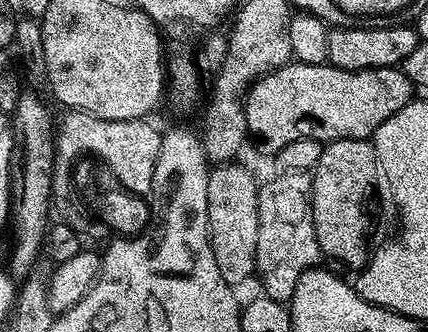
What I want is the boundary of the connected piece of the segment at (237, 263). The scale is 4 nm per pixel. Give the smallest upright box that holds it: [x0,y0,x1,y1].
[207,161,259,285]

